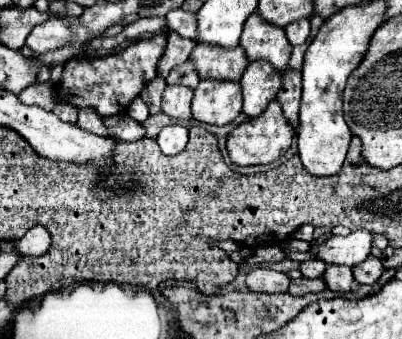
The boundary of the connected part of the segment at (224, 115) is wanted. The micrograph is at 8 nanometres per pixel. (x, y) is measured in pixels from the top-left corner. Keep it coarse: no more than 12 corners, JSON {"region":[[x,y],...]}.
{"region":[[200,81],[192,117],[228,125],[242,111],[240,83]]}

